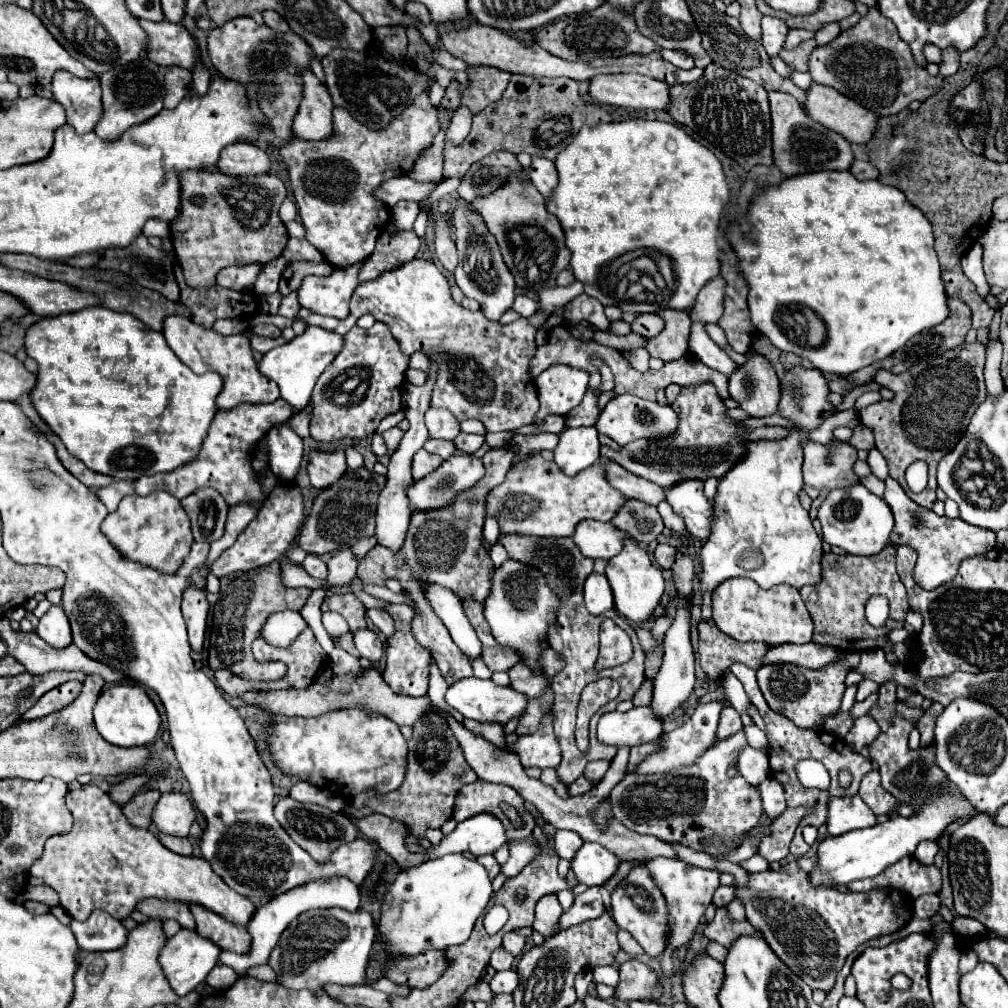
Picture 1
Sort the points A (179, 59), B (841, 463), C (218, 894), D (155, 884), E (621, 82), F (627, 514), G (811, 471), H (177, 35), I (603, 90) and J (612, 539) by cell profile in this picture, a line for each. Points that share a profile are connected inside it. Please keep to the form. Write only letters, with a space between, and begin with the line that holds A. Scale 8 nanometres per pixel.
A H
B G
C D
E I
F
J

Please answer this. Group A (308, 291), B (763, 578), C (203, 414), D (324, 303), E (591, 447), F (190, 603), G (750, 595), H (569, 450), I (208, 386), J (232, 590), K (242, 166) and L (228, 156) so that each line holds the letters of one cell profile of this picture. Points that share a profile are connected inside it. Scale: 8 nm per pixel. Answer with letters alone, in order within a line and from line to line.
A D
B
C I
E H
F
G
J
K L

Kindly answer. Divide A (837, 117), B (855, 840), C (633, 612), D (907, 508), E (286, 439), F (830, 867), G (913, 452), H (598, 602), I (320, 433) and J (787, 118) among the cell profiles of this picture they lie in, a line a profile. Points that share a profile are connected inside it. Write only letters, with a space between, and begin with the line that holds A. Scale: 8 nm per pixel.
A
B F
C
D
E
G
H
I
J

